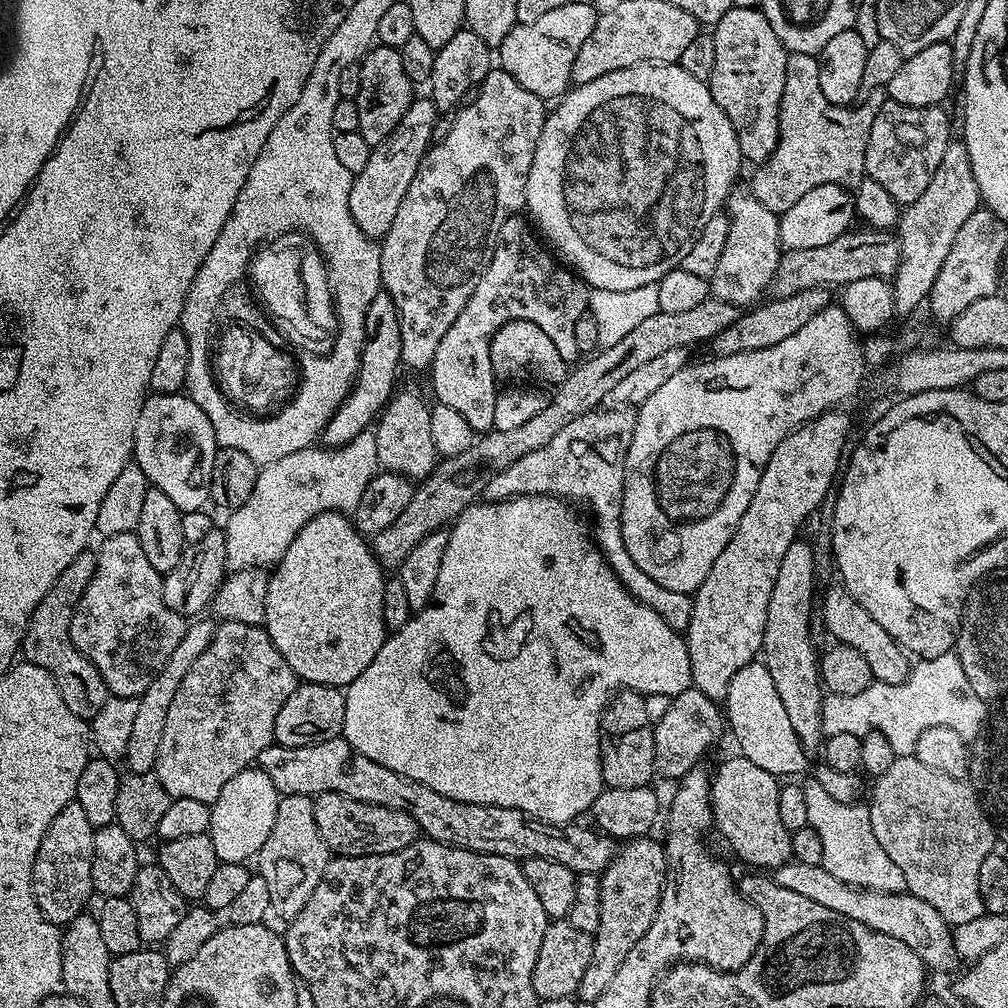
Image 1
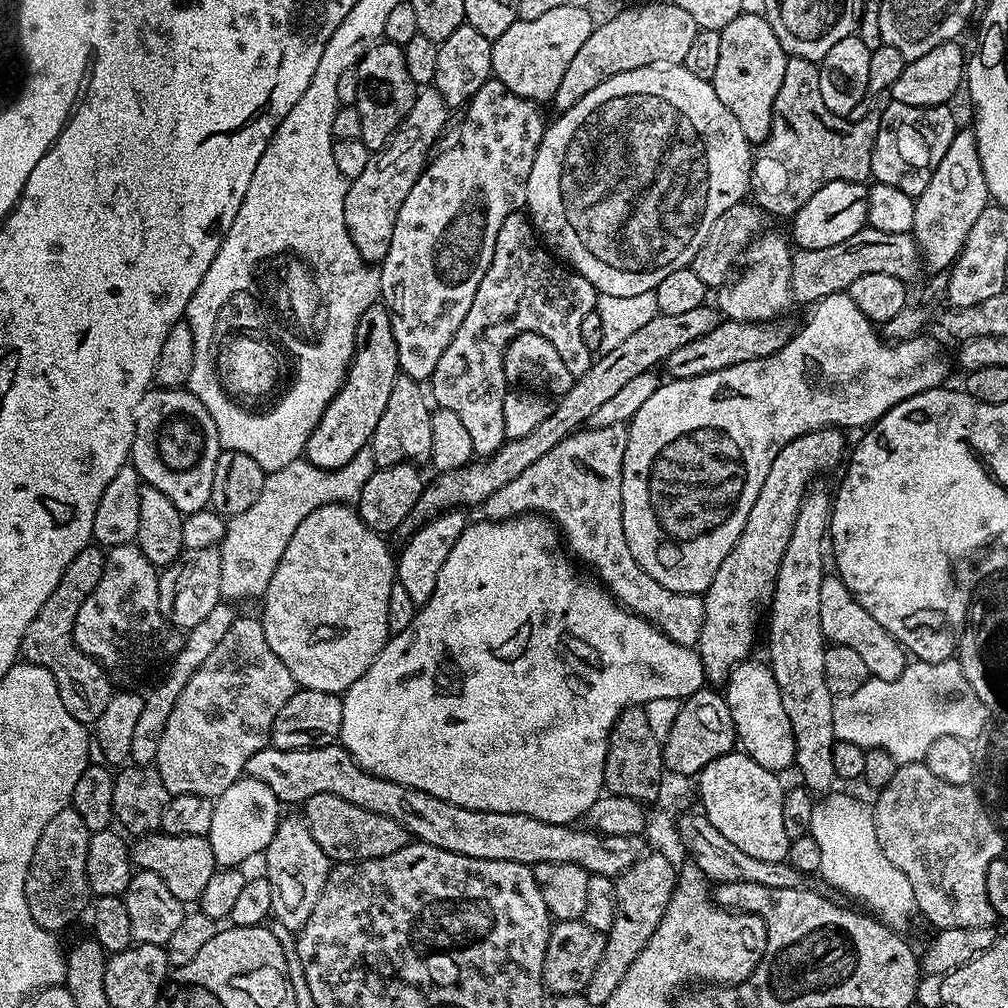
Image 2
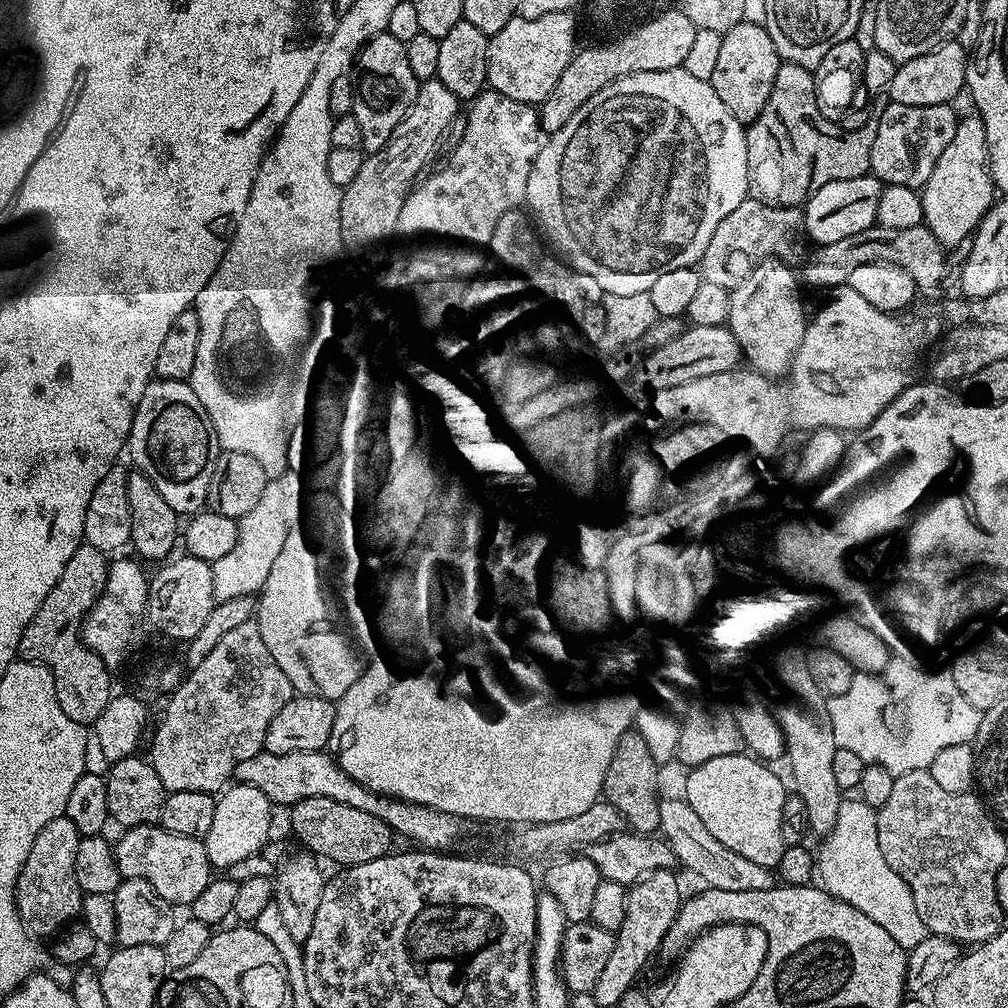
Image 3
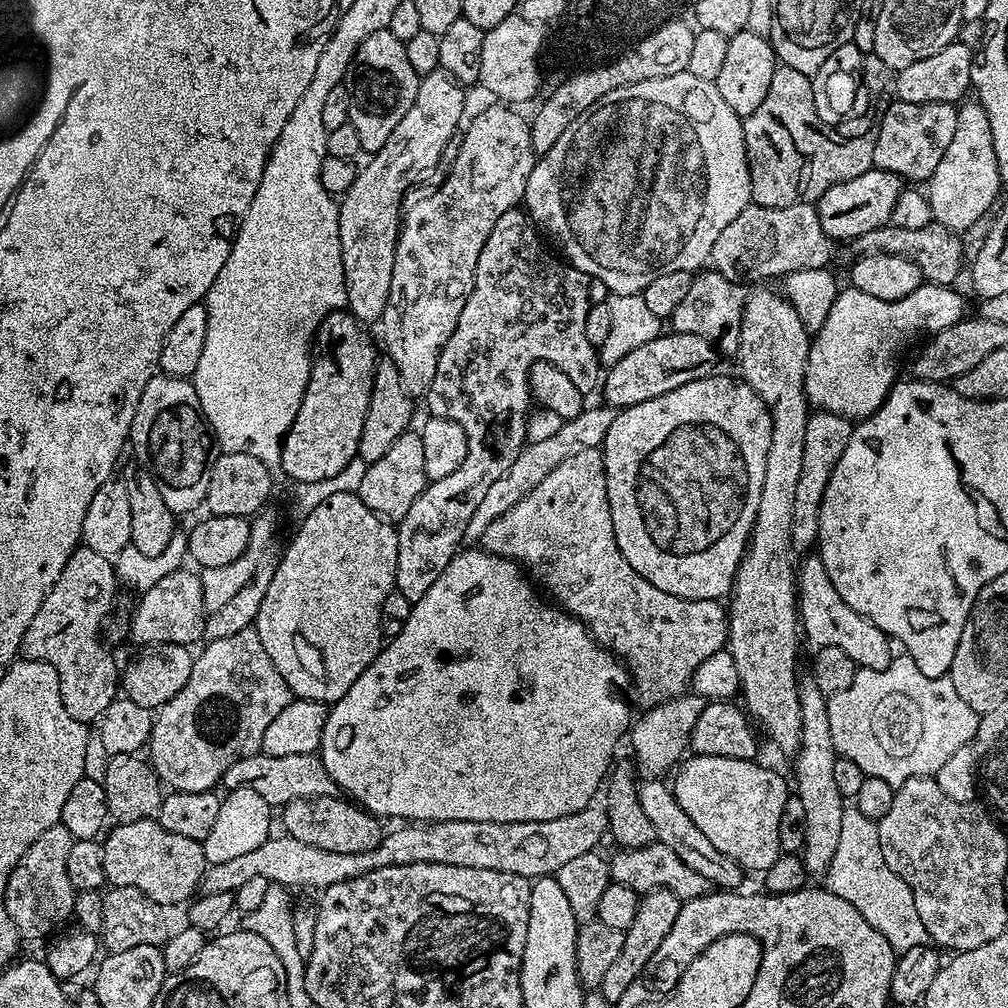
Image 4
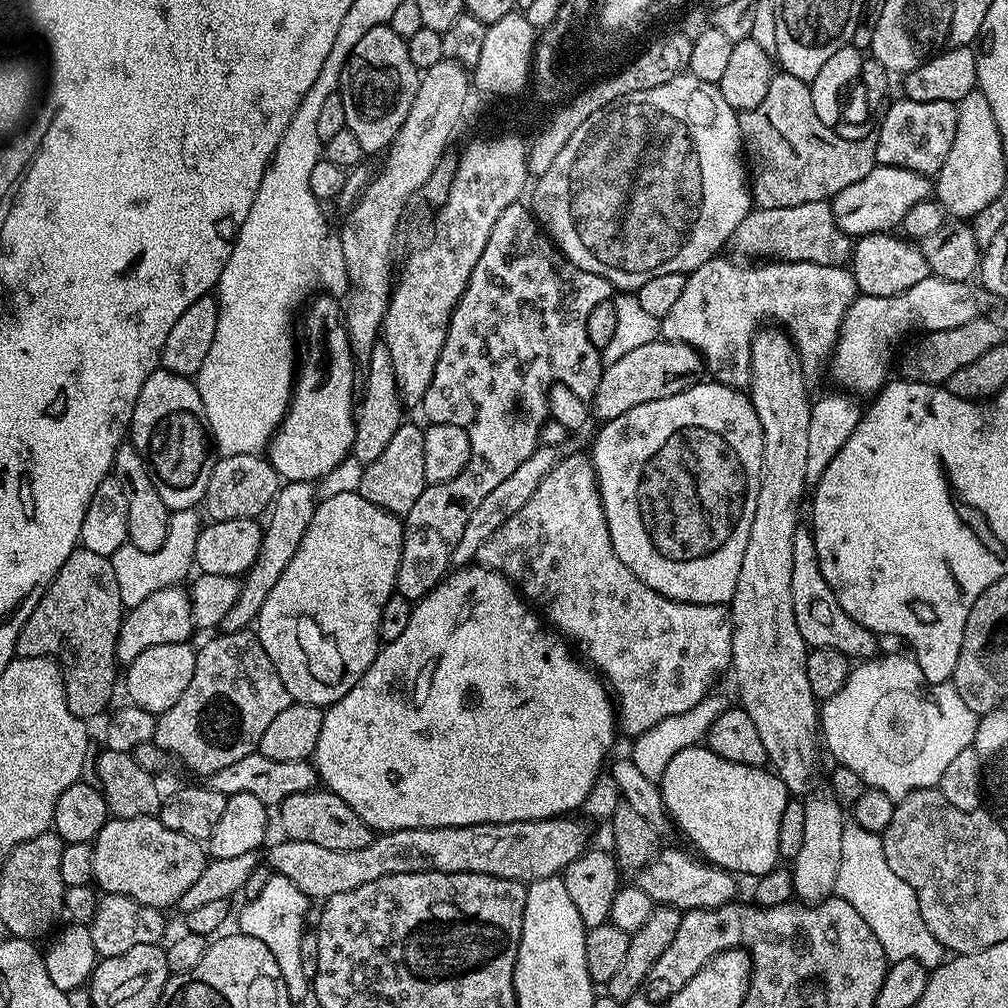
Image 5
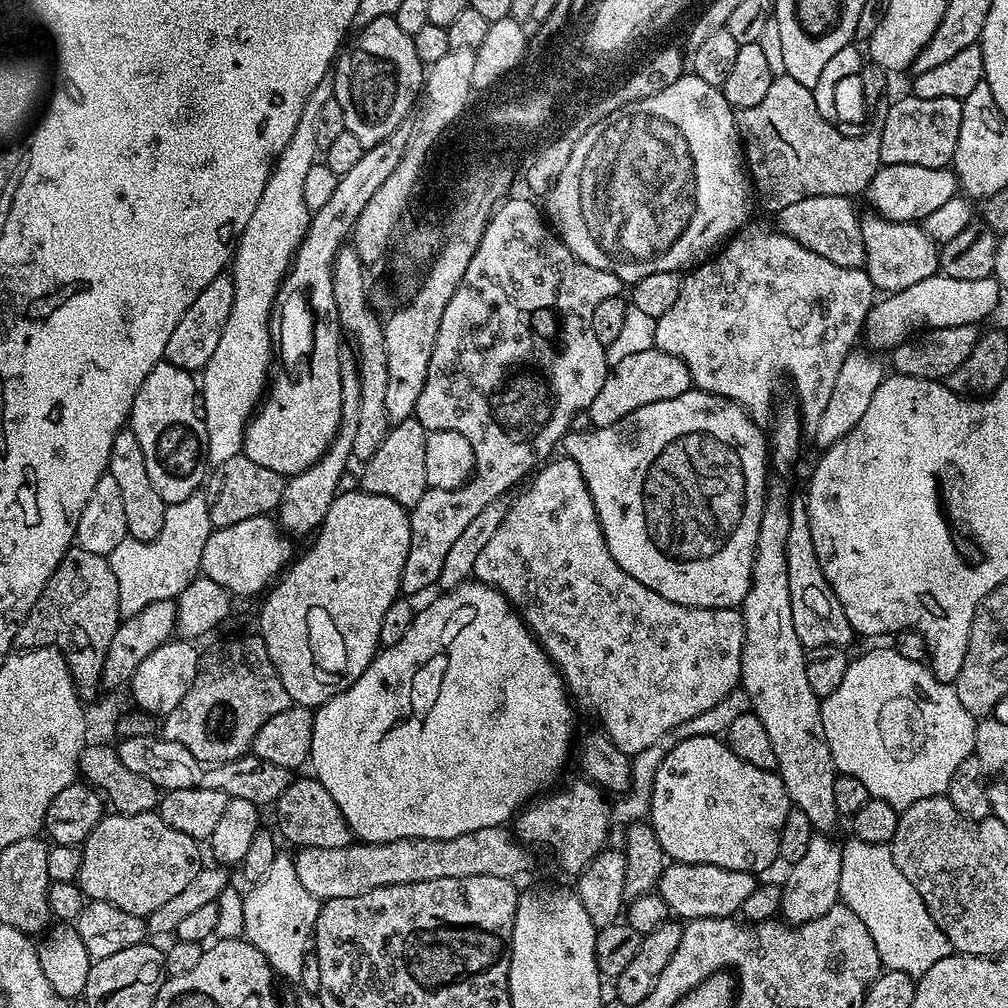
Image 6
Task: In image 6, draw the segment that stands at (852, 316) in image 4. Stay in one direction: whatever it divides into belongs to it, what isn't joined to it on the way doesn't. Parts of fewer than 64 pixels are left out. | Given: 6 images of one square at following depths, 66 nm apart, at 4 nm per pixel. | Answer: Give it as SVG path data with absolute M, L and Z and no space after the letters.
M937 274L922 282L914 282L914 286L906 286L906 290L885 295L880 298L884 300L877 299L873 303L866 319L866 340L868 336L869 342L867 345L877 350L876 348L884 348L887 344L890 344L889 346L900 345L913 334L925 329L962 326L963 324L979 325L980 320L986 319L999 306L1000 295L1002 295L1000 284L992 276L981 280L959 280L953 276Z

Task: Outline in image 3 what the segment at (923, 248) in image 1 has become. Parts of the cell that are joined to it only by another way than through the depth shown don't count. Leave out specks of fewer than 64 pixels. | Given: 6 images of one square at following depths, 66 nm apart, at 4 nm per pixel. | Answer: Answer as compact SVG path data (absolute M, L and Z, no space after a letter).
M978 114L961 115L956 121L954 138L942 150L934 174L930 174L922 189L923 223L945 246L969 239L980 225L982 217L994 203L992 170L988 163L988 143L984 119Z

